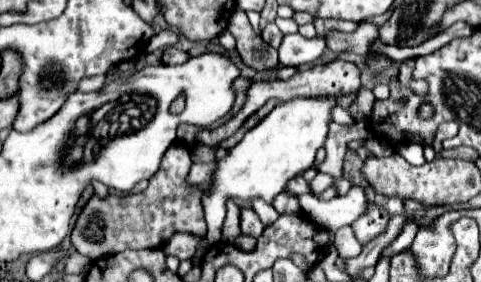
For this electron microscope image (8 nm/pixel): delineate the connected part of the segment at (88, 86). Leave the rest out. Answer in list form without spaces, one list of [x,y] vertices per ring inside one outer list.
[[[93,76],[93,78],[85,78],[81,80],[79,84],[79,90],[81,92],[95,92],[95,90],[101,90],[105,86],[105,76]]]

